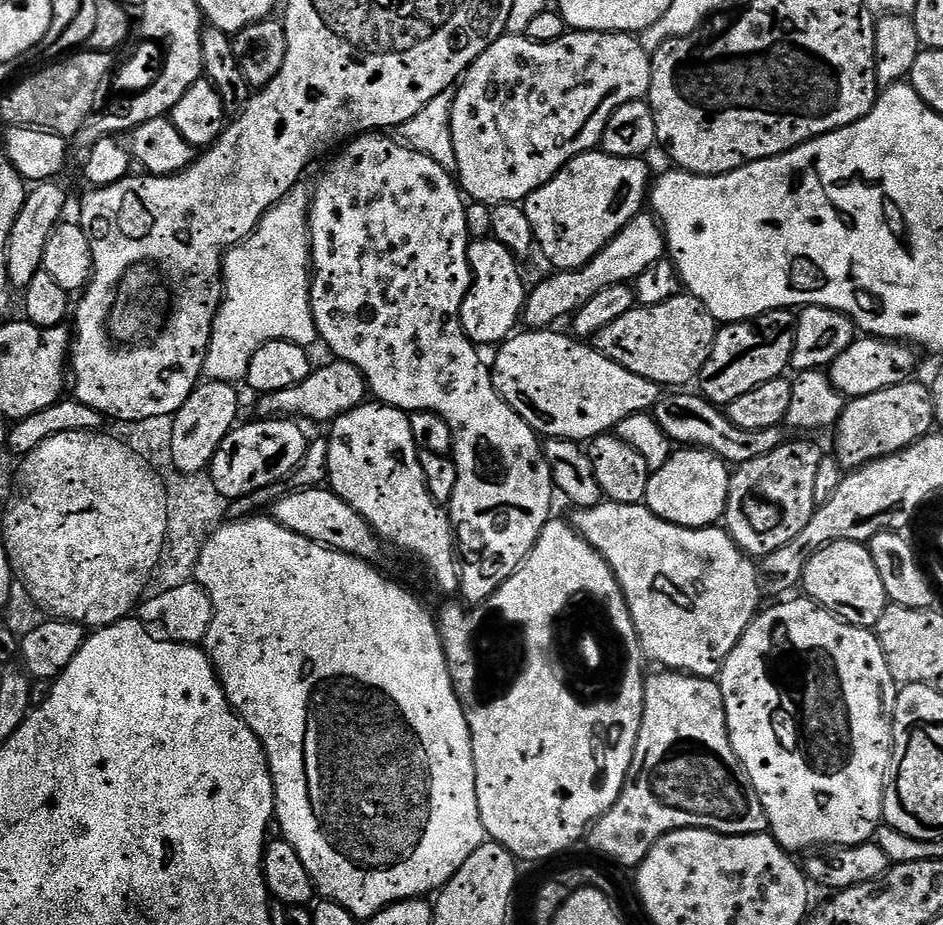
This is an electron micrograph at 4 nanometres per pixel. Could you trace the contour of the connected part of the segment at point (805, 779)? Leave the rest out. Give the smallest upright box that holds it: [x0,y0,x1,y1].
[718,598,898,854]

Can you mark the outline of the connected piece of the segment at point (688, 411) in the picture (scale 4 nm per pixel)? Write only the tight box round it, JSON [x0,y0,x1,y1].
[654,394,790,466]

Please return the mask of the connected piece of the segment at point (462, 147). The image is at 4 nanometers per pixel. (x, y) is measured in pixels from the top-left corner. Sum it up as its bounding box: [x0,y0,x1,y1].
[451,30,652,207]

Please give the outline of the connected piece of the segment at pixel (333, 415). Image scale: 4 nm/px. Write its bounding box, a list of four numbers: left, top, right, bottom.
[259,360,370,422]

